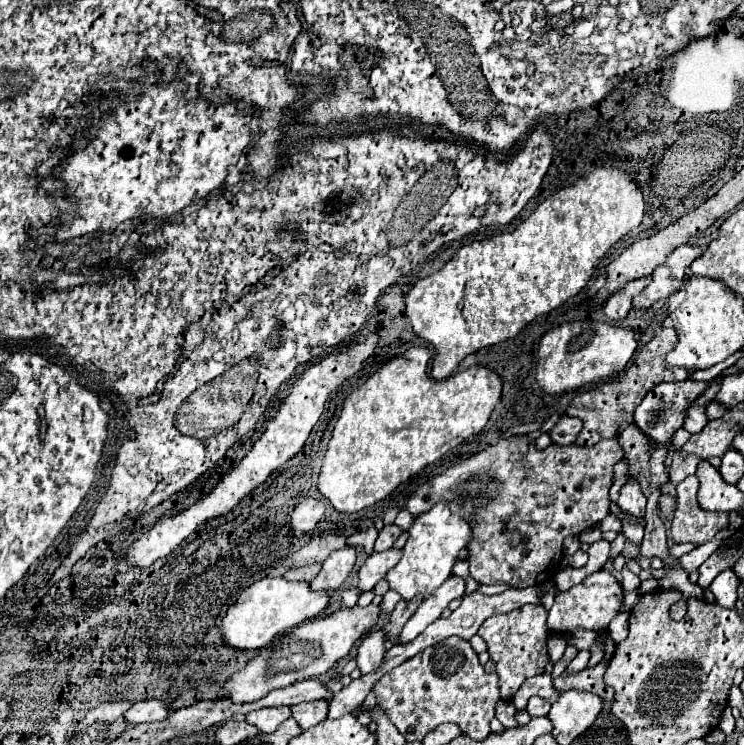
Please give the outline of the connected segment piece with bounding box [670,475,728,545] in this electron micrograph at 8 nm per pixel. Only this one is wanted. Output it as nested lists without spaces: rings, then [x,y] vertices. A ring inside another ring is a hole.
[[[690,475],[676,485],[678,507],[672,521],[672,539],[676,543],[706,543],[728,525],[728,513],[704,511],[698,505],[698,477]]]

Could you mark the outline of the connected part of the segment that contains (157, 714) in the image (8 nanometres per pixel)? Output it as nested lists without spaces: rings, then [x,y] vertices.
[[[158,699],[138,701],[124,713],[124,717],[128,719],[130,725],[160,721],[160,719],[166,719],[168,715],[170,715],[170,705],[166,701],[158,701]]]

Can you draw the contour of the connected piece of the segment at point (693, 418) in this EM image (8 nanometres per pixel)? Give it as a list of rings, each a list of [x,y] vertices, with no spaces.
[[[692,405],[686,413],[686,419],[684,419],[684,429],[688,433],[698,433],[704,429],[704,425],[708,423],[708,417],[706,417],[706,405]]]

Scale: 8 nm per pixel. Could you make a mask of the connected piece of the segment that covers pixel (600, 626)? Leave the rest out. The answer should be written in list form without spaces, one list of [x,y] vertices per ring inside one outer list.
[[[600,569],[592,575],[588,575],[588,579],[584,579],[580,585],[574,585],[572,589],[558,593],[556,601],[552,605],[552,609],[548,611],[548,629],[552,633],[568,633],[572,629],[592,629],[592,631],[606,631],[608,623],[620,613],[620,603],[622,603],[624,591],[618,585],[616,577],[610,575],[606,569]]]

